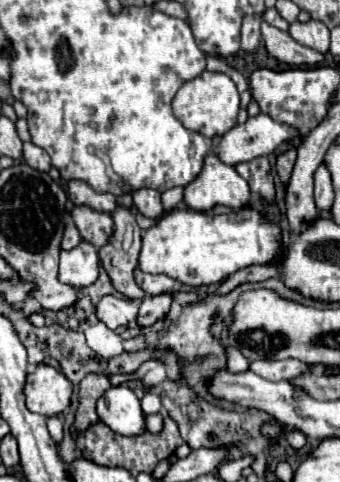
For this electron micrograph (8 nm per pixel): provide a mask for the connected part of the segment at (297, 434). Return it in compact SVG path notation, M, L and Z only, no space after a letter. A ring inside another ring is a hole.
M292 429L286 440L295 451L298 451L306 444L306 435L300 430Z

